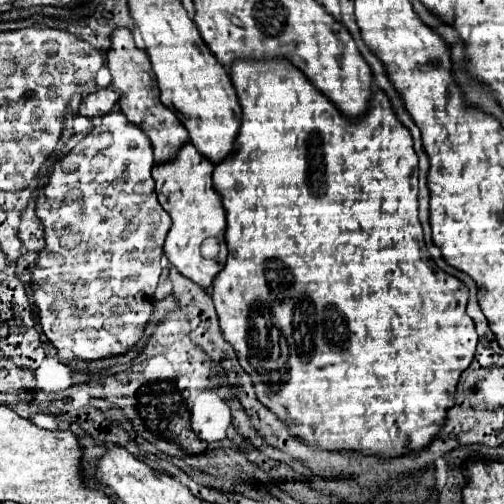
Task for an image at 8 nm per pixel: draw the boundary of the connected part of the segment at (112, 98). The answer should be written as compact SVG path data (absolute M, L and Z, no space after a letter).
M98 89L90 93L82 103L80 103L80 115L84 117L102 117L110 113L110 109L116 105L118 97L112 89Z

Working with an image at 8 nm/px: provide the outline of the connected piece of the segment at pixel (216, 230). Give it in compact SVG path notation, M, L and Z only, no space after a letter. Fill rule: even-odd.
M192 143L184 145L172 163L160 163L160 165L154 165L152 169L158 201L162 209L172 217L172 229L168 231L164 253L168 261L178 269L180 275L188 277L202 289L208 289L212 285L214 277L222 271L222 265L226 263L226 257L228 257L228 249L224 241L226 217L224 217L222 199L212 187L212 171L214 171L214 165L206 157L202 157ZM208 237L216 237L222 245L220 255L214 261L206 261L200 255L200 245Z

